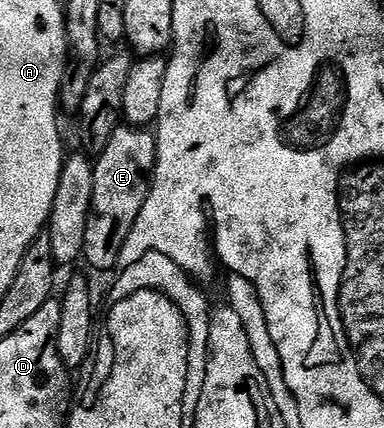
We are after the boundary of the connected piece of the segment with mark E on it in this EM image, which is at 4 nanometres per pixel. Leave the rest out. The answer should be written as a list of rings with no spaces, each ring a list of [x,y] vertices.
[[[119,126],[111,134],[107,146],[95,158],[93,173],[95,174],[95,194],[91,194],[91,210],[87,218],[87,234],[85,235],[84,263],[89,263],[97,272],[112,273],[117,268],[123,246],[139,218],[139,210],[143,210],[143,202],[147,202],[149,186],[153,178],[153,167],[157,165],[157,138],[152,131],[144,128]]]

